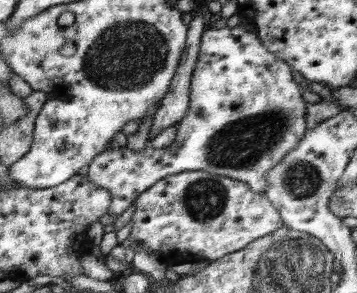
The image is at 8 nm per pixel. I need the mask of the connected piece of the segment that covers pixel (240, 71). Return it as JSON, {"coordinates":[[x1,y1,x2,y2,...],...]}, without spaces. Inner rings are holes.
{"coordinates":[[244,23,234,28,211,27,203,32,200,39,196,69,190,79,188,111,175,126,175,141,164,149,146,147,141,153,115,143,96,156,89,165,86,177,95,187,109,191,112,205,109,206,108,214,119,216,131,207,140,193,161,179,187,171,207,171,213,175,229,176,249,184,253,192,265,194,269,183,264,176,300,143,309,129,301,91,291,77,291,65,277,59,267,45,261,43,260,36,245,29]]}

